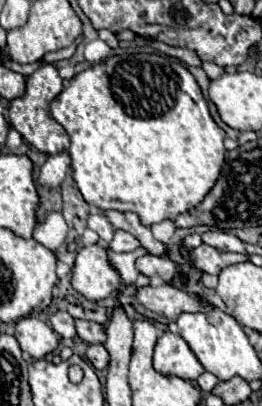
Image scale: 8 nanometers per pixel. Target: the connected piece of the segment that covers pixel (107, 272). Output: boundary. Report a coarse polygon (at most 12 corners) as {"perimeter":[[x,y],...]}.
{"perimeter":[[100,244],[84,246],[72,288],[100,302],[120,286]]}

